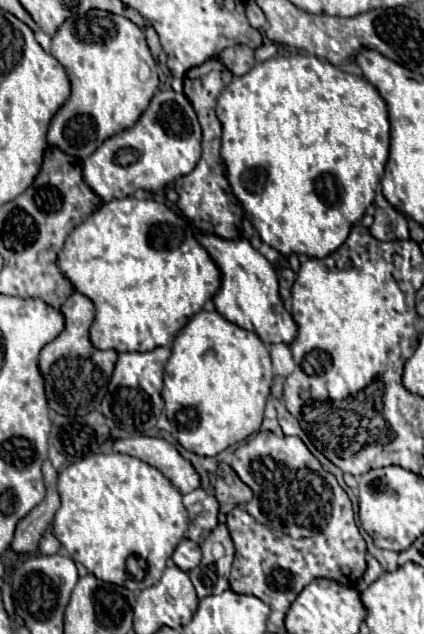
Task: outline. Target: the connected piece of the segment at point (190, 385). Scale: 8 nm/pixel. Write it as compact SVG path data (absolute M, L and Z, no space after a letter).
M199 311L175 337L171 351L173 353L165 365L165 415L171 423L175 423L177 441L187 451L213 457L229 445L235 445L247 439L251 433L259 431L273 381L273 367L269 349L253 331L241 329L239 325L221 317L217 311Z

